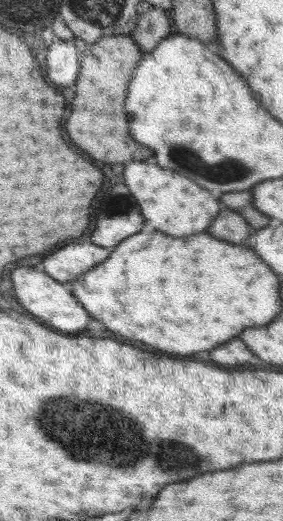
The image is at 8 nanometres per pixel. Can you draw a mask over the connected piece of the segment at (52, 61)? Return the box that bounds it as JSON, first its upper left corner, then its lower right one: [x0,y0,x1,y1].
[46,40,80,85]

